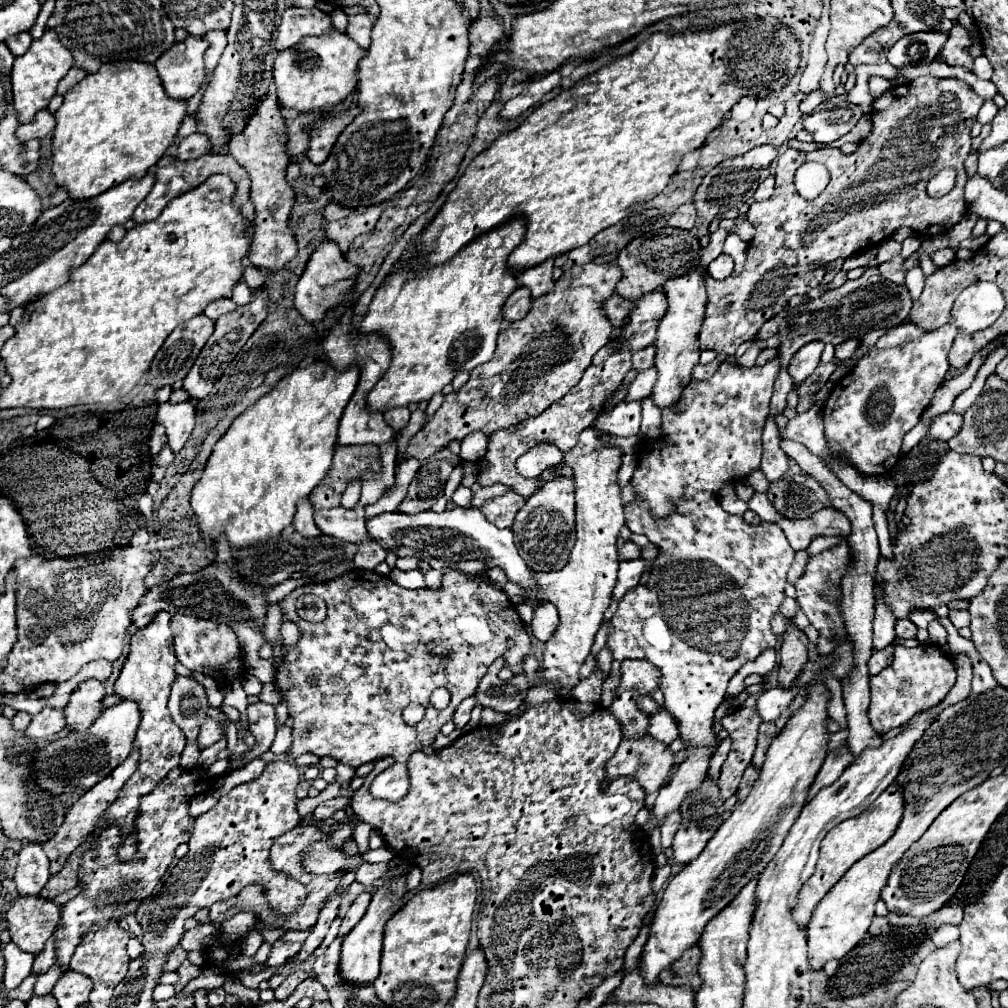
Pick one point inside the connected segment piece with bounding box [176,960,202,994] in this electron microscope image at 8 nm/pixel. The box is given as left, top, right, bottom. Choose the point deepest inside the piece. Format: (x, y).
(187, 971)

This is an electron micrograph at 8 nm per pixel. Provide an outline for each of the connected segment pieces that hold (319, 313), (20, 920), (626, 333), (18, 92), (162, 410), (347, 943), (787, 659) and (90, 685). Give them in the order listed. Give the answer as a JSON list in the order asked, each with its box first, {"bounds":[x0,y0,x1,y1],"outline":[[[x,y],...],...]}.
[{"bounds":[294,240,356,324],"outline":[[[324,240],[318,244],[318,248],[314,248],[314,252],[310,254],[306,268],[296,284],[294,290],[294,306],[296,310],[312,324],[320,324],[320,320],[324,318],[324,312],[336,304],[340,304],[342,296],[352,288],[352,278],[356,276],[356,266],[348,264],[338,248],[338,244],[334,240]]]},{"bounds":[6,896,60,954],"outline":[[[18,896],[6,920],[12,942],[24,952],[38,954],[60,922],[60,908],[40,896]]]},{"bounds":[616,292,668,350],"outline":[[[648,292],[648,296],[636,300],[632,314],[622,326],[622,332],[616,336],[626,340],[628,350],[640,350],[650,346],[656,338],[656,328],[664,318],[666,308],[668,300],[664,292]]]},{"bounds":[12,30,74,122],"outline":[[[46,30],[42,38],[32,40],[28,52],[20,58],[16,58],[12,68],[12,100],[14,108],[18,112],[20,122],[32,120],[32,116],[38,110],[44,110],[50,102],[50,98],[56,94],[58,82],[66,76],[66,72],[74,66],[72,54],[68,48],[64,48],[56,36],[56,32]]]},{"bounds":[156,400,194,452],"outline":[[[184,400],[180,404],[164,402],[158,406],[156,424],[162,424],[166,428],[168,444],[172,452],[178,452],[188,436],[194,430],[194,406],[190,400]]]},{"bounds":[340,880,408,984],"outline":[[[394,880],[390,884],[390,898],[384,896],[384,890],[376,890],[372,896],[372,902],[368,906],[368,912],[360,918],[360,922],[356,924],[356,928],[352,928],[352,932],[344,938],[342,942],[342,954],[340,954],[340,972],[346,980],[356,982],[356,984],[368,984],[374,982],[378,978],[378,970],[380,970],[380,952],[382,952],[382,932],[386,922],[390,920],[392,914],[396,914],[406,898],[408,898],[408,890],[406,890],[406,880]]]},{"bounds":[778,622,808,690],"outline":[[[788,622],[786,632],[782,634],[780,666],[778,666],[778,684],[786,690],[794,686],[804,664],[808,662],[806,644],[808,644],[806,634],[802,630],[798,630],[792,622]]]},{"bounds":[66,680,104,732],"outline":[[[86,680],[82,682],[72,694],[70,702],[66,704],[66,724],[70,730],[82,732],[90,728],[90,724],[98,718],[102,712],[102,698],[104,698],[104,684],[98,680]]]}]

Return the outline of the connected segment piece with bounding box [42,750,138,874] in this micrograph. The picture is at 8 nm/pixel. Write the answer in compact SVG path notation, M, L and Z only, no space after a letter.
M132 750L132 754L130 754L110 776L106 776L106 778L104 778L102 782L98 782L96 786L92 786L86 794L80 796L80 800L78 800L74 806L70 806L70 810L68 810L66 816L64 816L64 824L60 826L60 830L56 832L56 836L52 836L52 840L48 840L48 844L42 844L42 848L44 848L44 852L46 852L48 860L50 860L50 872L52 872L52 874L60 872L60 868L62 868L64 862L66 862L66 858L68 858L68 856L82 844L82 840L96 828L98 818L100 818L102 812L118 798L118 792L122 790L124 782L134 774L136 764L138 764L138 752Z

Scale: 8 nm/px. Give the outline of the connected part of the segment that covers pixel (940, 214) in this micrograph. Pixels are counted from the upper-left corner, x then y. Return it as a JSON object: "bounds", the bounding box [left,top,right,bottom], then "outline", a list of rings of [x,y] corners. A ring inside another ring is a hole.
{"bounds":[698,78,984,354],"outline":[[[924,78],[922,82],[892,86],[884,96],[874,100],[872,112],[872,132],[866,140],[858,144],[858,150],[852,154],[844,154],[840,148],[826,146],[822,150],[814,150],[802,154],[798,150],[788,148],[780,154],[776,162],[776,186],[774,194],[768,200],[750,204],[748,222],[756,228],[756,236],[748,242],[746,264],[740,276],[728,276],[724,280],[710,280],[706,274],[704,286],[708,292],[708,304],[704,314],[704,324],[700,326],[698,342],[700,350],[716,350],[734,354],[736,348],[756,336],[766,320],[776,316],[782,308],[788,306],[788,300],[796,294],[806,294],[816,284],[822,282],[824,268],[808,268],[814,262],[826,266],[836,258],[848,258],[856,250],[874,246],[898,228],[912,228],[916,234],[924,234],[926,238],[940,236],[948,232],[954,224],[958,224],[966,216],[966,200],[964,200],[964,160],[970,152],[970,130],[976,122],[976,114],[984,98],[980,98],[966,82],[956,78]],[[808,162],[822,162],[830,172],[830,184],[822,190],[822,194],[814,200],[804,200],[798,196],[794,188],[794,170]],[[944,168],[956,170],[956,186],[942,198],[932,198],[926,192],[926,184],[934,174]]]}

